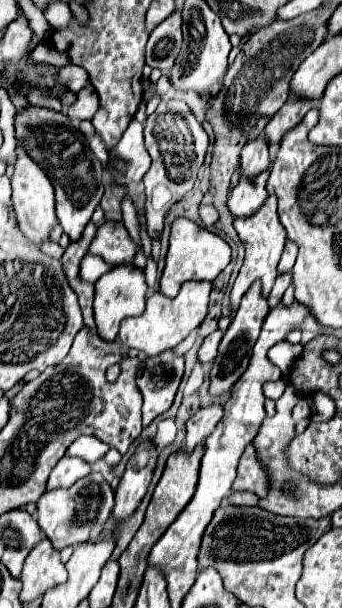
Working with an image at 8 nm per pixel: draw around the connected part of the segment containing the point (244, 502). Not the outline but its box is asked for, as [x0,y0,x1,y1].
[228,492,258,506]

